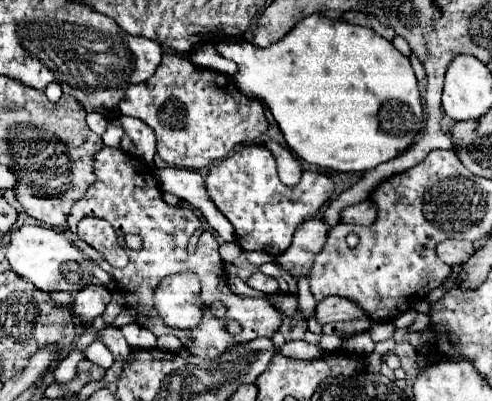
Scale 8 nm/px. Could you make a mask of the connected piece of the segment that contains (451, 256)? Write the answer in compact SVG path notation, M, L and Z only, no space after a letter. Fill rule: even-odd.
M442 241L438 243L436 253L446 265L454 265L464 263L474 253L474 247L470 241Z

